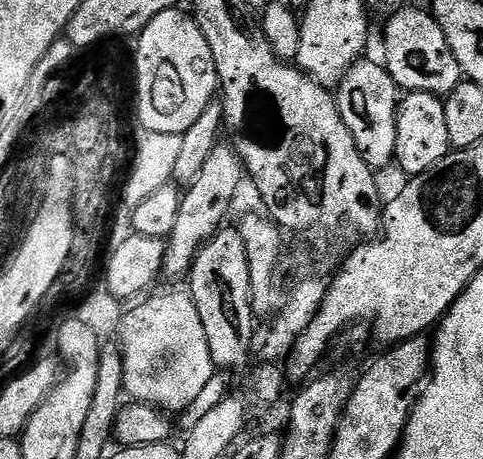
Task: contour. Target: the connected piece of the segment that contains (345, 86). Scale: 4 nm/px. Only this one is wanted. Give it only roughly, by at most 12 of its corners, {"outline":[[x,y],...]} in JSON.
{"outline":[[360,59],[335,89],[363,162],[395,160],[399,89]]}

